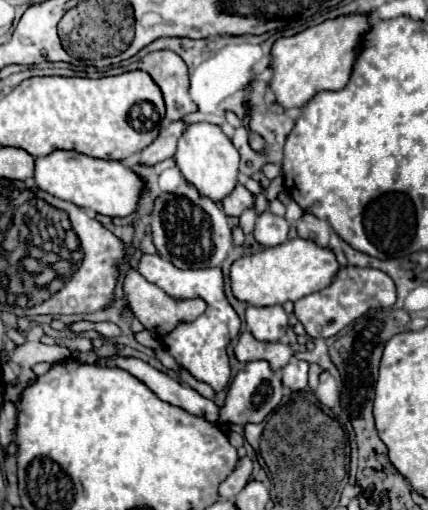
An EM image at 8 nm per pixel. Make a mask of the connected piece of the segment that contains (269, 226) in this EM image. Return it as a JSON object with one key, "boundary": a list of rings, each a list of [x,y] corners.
{"boundary":[[[266,209],[258,215],[252,235],[262,247],[276,247],[282,245],[288,237],[288,223],[284,217],[278,217]]]}

